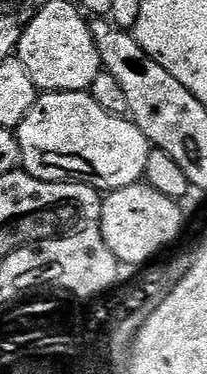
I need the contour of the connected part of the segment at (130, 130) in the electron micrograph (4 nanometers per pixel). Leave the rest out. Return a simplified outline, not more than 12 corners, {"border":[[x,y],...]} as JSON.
{"border":[[88,92],[43,93],[20,166],[99,192],[139,185],[151,145]]}

